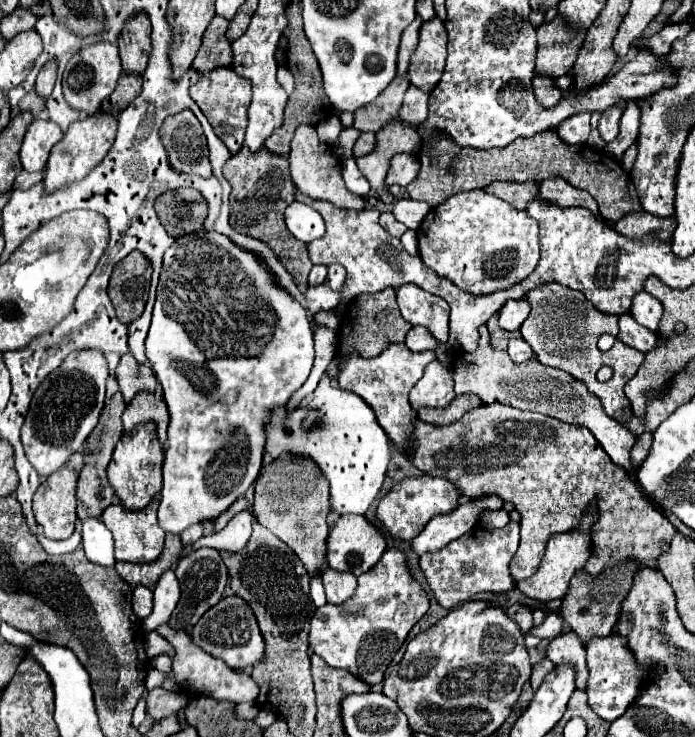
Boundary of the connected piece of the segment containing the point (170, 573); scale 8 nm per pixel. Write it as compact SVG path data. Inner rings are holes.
M174 569L165 571L153 589L153 612L143 620L147 630L155 630L159 624L169 622L169 614L175 610L181 597L181 588Z

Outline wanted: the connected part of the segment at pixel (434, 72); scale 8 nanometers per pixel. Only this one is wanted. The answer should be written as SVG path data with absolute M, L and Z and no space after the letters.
M435 16L431 22L421 26L419 46L411 58L409 80L423 92L431 92L443 76L447 58L447 30Z

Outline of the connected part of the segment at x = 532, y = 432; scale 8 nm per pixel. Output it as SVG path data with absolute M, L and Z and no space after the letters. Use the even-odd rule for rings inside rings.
M483 404L479 406L477 410L469 410L469 418L461 418L457 420L455 424L449 424L449 426L433 426L433 424L425 424L425 422L419 422L415 418L415 454L413 454L413 464L423 472L423 474L431 474L431 476L439 476L439 478L447 478L449 482L453 482L459 490L461 496L467 496L467 498L479 498L483 494L499 494L503 500L509 500L515 504L515 508L519 510L523 522L521 522L521 544L519 544L519 550L515 554L515 558L511 560L511 574L513 578L519 582L519 580L525 580L529 576L535 574L539 562L541 562L541 556L545 552L545 544L549 540L551 534L557 534L557 532L569 532L569 530L575 530L579 528L581 524L581 516L587 512L589 508L589 502L597 502L597 512L599 512L599 518L597 522L591 526L591 556L585 564L585 570L589 570L591 574L599 574L605 566L611 566L615 562L619 562L621 558L637 558L641 562L655 562L657 556L669 546L669 540L673 538L673 534L677 532L675 526L657 510L653 508L653 504L641 494L641 490L637 490L637 484L627 476L625 470L621 470L617 464L611 462L611 458L605 454L605 450L599 446L599 442L593 438L593 434L587 430L587 428L581 428L581 426L575 426L575 424L567 424L567 422L561 422L561 420L555 420L555 418L549 418L545 414L537 414L537 412L521 412L521 410L515 410L511 406L505 406L505 404Z

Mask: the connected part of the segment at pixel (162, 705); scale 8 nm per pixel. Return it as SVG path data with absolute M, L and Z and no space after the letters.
M153 688L147 692L147 714L153 716L153 720L179 714L185 704L187 696L183 692L167 692L163 688Z

